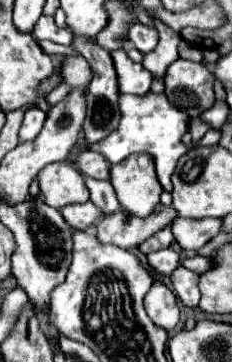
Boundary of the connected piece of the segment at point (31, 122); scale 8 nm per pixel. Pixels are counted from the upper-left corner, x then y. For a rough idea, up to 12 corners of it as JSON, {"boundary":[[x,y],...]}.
{"boundary":[[30,109],[20,127],[20,143],[34,141],[42,131],[46,113]]}

